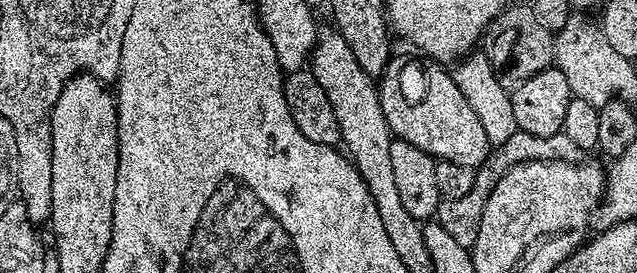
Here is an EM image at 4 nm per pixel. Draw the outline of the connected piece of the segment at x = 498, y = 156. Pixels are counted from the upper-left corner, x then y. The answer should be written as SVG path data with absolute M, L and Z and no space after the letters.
M514 131L508 138L508 142L497 145L487 155L480 167L474 169L474 181L472 182L472 190L468 190L468 194L464 194L464 198L456 198L439 203L436 213L436 222L448 234L452 241L458 243L464 249L471 249L476 242L476 234L480 230L480 218L484 214L484 206L488 202L488 198L492 194L492 190L496 186L496 182L500 182L500 178L504 178L504 174L508 170L508 166L516 164L524 164L531 160L553 161L556 154L554 152L567 151L568 145L565 139L554 138L551 140L538 140L534 136L530 136L526 132Z

